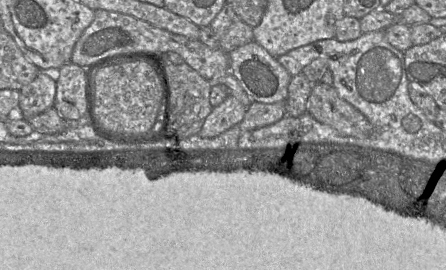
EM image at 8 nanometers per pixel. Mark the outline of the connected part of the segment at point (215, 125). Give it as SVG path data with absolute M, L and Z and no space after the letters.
M228 95L218 106L213 107L199 132L203 138L217 137L238 125L246 113L246 107L235 97Z

